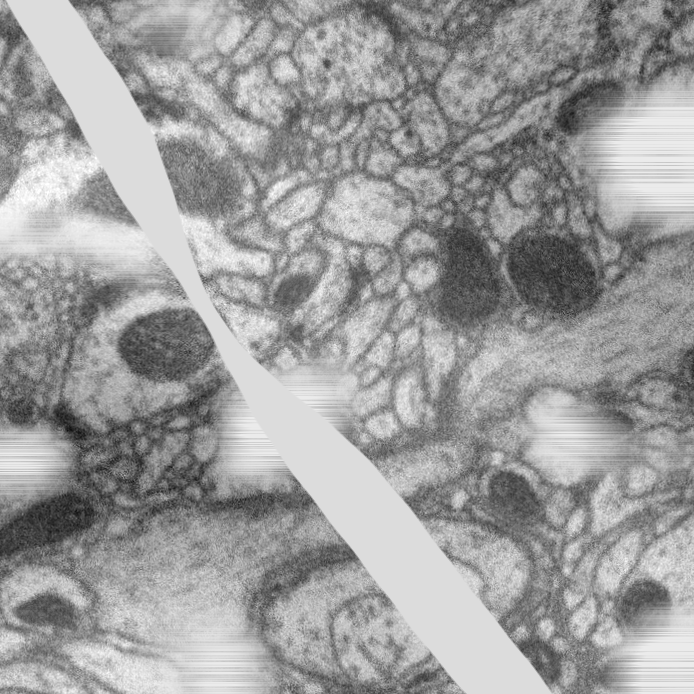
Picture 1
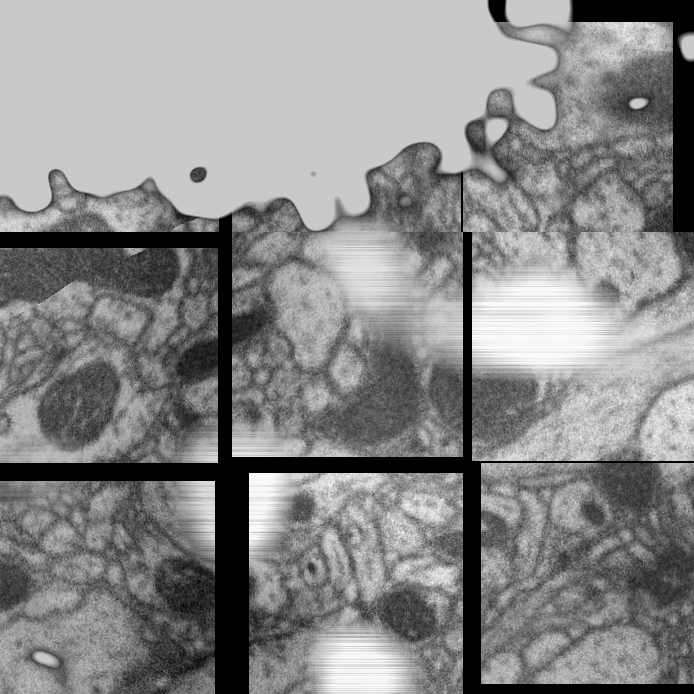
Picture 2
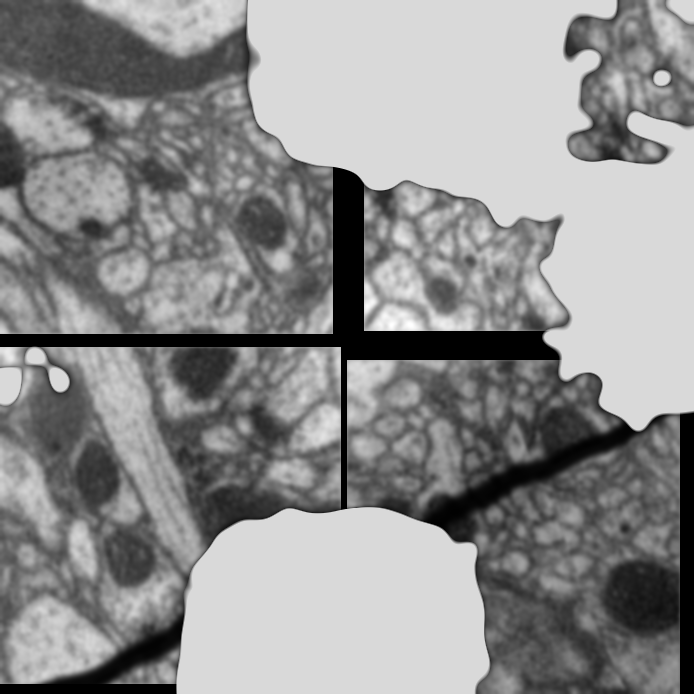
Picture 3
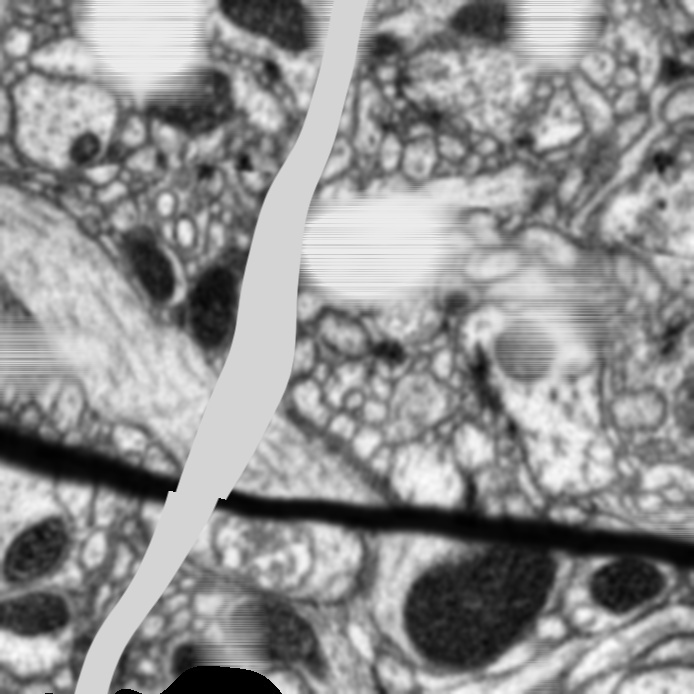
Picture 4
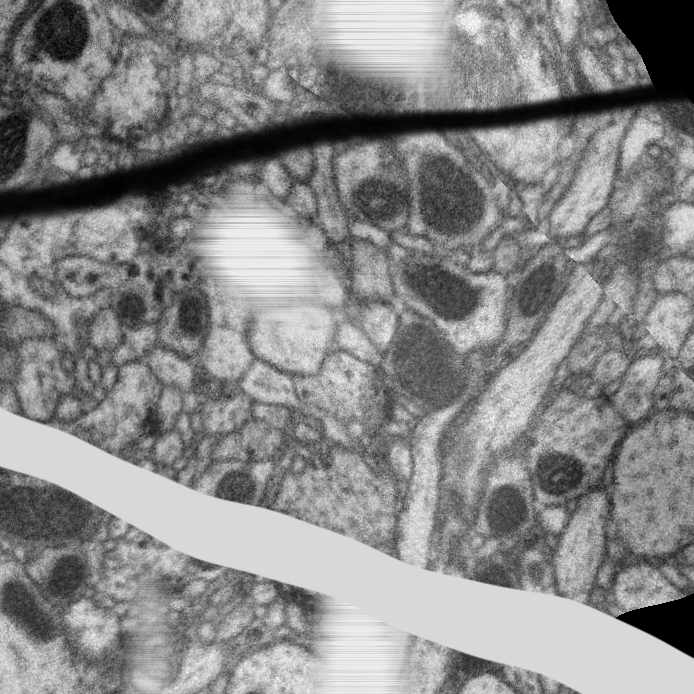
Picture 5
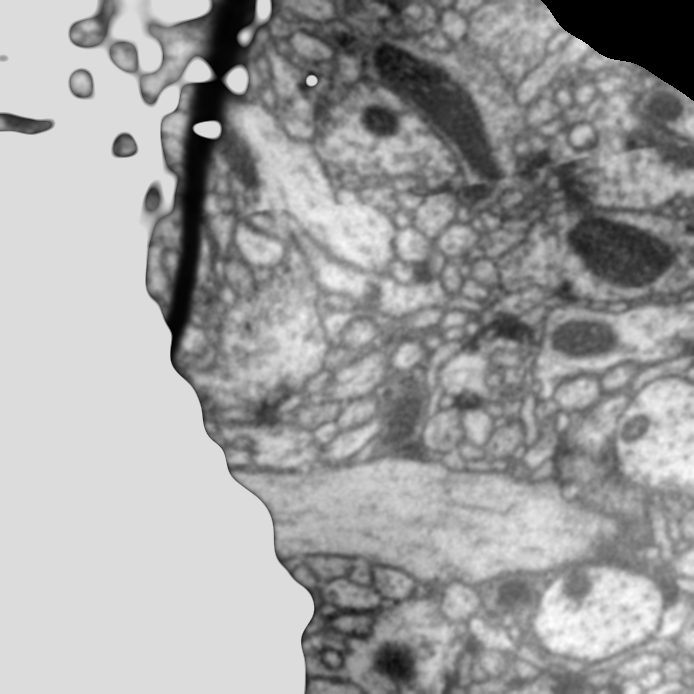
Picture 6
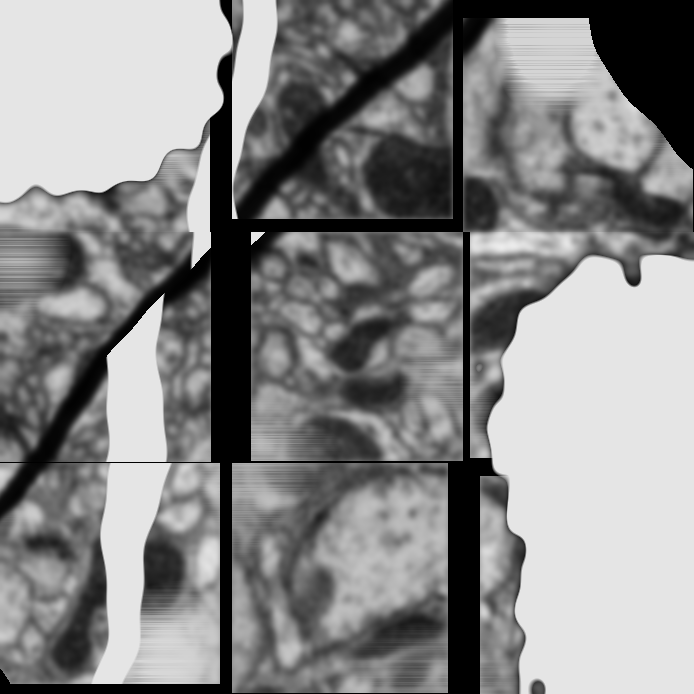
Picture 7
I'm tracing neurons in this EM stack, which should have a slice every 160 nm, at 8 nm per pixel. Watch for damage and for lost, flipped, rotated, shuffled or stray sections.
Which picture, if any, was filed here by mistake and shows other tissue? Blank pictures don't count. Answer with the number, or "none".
none

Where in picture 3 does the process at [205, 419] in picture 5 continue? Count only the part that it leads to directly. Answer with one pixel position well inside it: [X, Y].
[317, 237]

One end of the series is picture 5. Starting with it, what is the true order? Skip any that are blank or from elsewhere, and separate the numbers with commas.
5, 3, 7, 2, 1, 4, 6

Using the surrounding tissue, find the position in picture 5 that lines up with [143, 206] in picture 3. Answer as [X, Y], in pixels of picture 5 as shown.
[263, 637]

